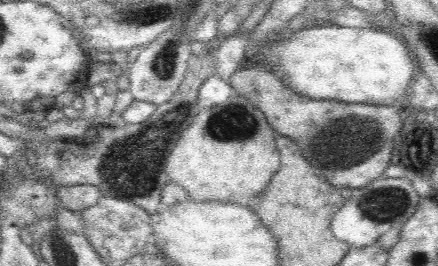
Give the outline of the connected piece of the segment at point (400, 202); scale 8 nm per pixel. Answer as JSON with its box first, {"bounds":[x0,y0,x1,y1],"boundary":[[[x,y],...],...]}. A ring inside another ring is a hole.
{"bounds":[332,176,421,248],"boundary":[[[380,176],[368,186],[352,192],[352,198],[348,198],[348,202],[345,202],[332,220],[332,234],[338,240],[348,243],[350,247],[362,248],[376,245],[378,238],[384,232],[388,232],[392,226],[406,225],[406,222],[415,214],[421,200],[413,186],[404,182],[402,178]]]}

